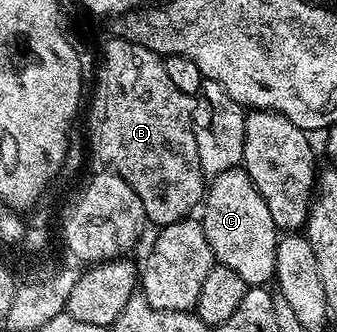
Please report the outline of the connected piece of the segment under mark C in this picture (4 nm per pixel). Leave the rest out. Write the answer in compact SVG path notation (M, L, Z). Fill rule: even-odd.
M237 166L211 176L202 200L202 222L206 241L210 241L213 260L226 269L234 269L249 287L263 287L273 282L276 273L278 229L262 193L244 170Z

